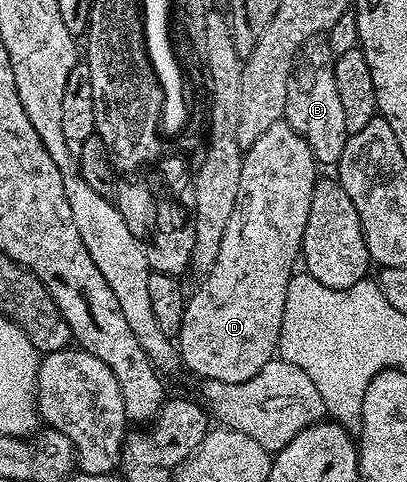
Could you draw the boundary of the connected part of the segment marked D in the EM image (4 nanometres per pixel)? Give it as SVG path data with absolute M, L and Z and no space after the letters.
M285 121L272 125L272 129L260 133L251 147L245 148L242 156L242 168L240 169L240 189L236 189L236 205L232 209L232 217L228 217L228 226L224 229L224 238L220 241L220 253L216 253L216 261L211 265L210 270L201 276L202 284L195 289L187 298L186 308L184 309L184 321L180 333L176 336L176 346L180 356L180 363L183 368L187 367L194 375L199 375L199 380L220 381L221 383L239 383L248 381L248 377L256 377L264 365L268 365L270 359L275 358L278 350L278 338L284 326L286 318L286 294L290 284L291 275L295 274L297 264L300 259L302 249L302 238L304 229L308 225L308 213L312 205L312 193L314 186L320 178L320 164L314 158L312 149L308 149L308 141L300 137L290 128Z

